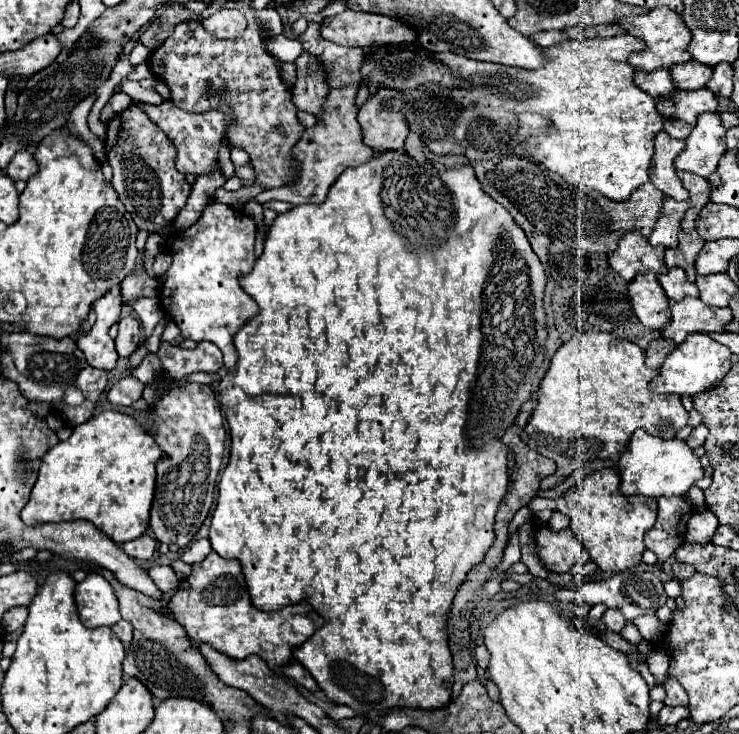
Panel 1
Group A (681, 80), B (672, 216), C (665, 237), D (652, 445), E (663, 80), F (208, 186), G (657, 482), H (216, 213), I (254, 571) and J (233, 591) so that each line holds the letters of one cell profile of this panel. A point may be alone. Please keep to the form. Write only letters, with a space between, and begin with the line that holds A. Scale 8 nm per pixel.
A
B C
D G
E
F
H
I
J

